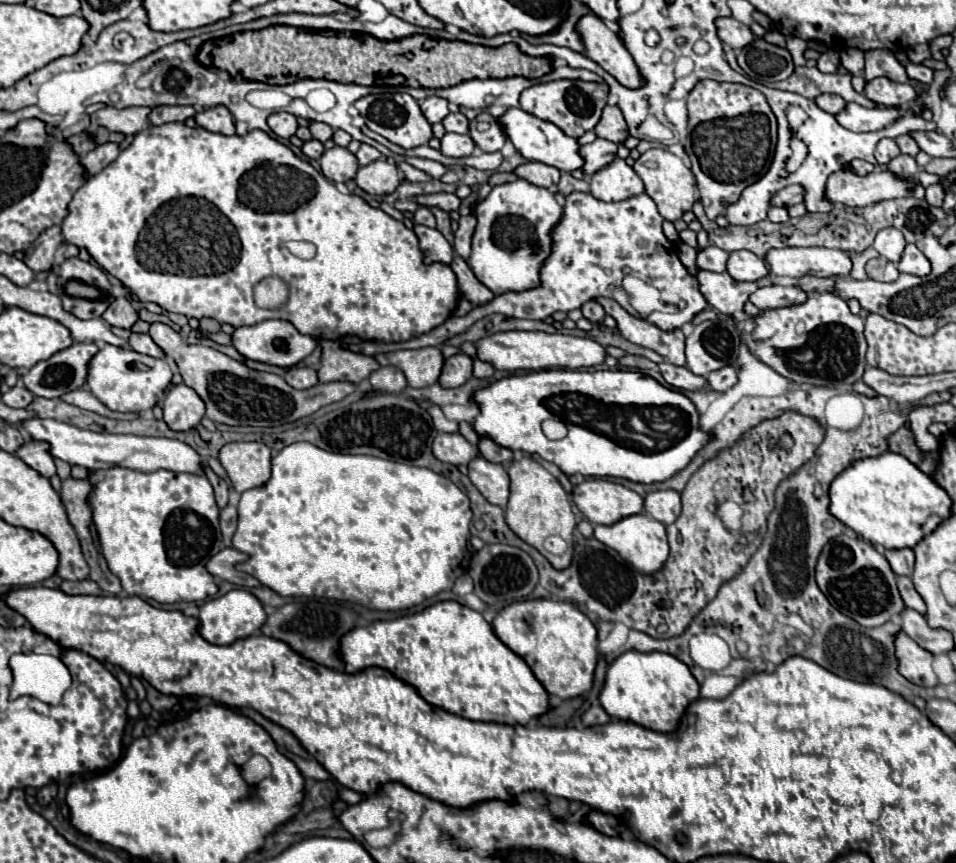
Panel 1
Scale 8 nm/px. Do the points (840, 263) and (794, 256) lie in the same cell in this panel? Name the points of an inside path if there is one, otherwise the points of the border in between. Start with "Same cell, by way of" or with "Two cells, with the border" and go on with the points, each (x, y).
Same cell, by way of (840, 264)

